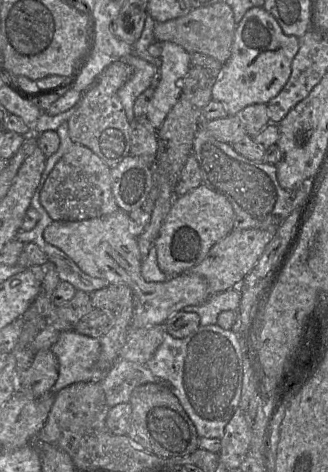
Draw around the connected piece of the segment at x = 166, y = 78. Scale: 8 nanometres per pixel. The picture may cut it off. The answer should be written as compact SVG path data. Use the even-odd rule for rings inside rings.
M161 42L160 46L161 77L146 114L156 129L161 127L169 111L179 100L184 79L191 67L190 54L183 47L172 42Z

